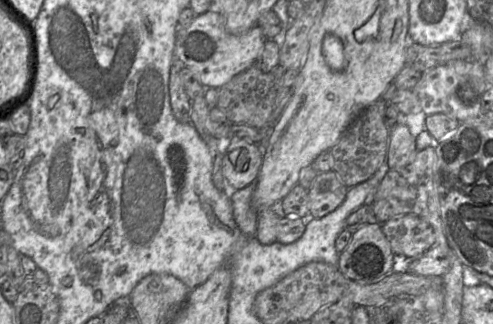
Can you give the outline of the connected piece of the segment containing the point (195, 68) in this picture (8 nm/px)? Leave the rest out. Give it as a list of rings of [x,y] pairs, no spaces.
[[[208,10],[196,15],[187,27],[178,28],[174,45],[174,55],[175,60],[181,62],[181,64],[190,68],[196,74],[197,79],[204,88],[220,88],[235,75],[249,68],[259,60],[266,40],[267,38],[258,25],[253,26],[242,34],[235,35],[229,33],[225,28],[223,16],[218,12]]]

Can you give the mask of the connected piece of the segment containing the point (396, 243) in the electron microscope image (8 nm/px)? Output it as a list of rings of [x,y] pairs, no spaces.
[[[405,214],[381,224],[394,255],[412,260],[435,244],[435,234],[429,223],[414,214]]]

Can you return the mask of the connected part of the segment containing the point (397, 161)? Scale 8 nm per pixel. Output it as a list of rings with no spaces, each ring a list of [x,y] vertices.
[[[397,123],[390,128],[386,160],[389,169],[406,166],[417,151],[416,138],[405,124]]]

